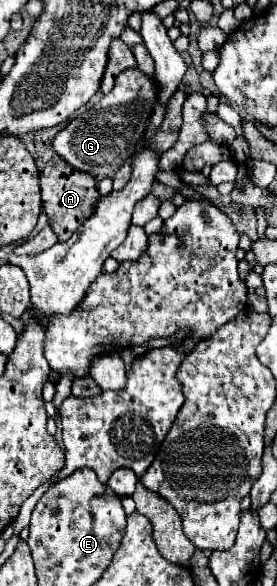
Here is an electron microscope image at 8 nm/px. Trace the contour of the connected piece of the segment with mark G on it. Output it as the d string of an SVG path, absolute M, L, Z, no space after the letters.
M137 68L123 70L115 80L113 90L95 104L95 110L87 110L83 116L71 120L53 138L53 150L79 172L87 172L97 180L113 178L115 172L135 154L135 146L139 144L151 116L155 94L157 86L153 78L141 74Z

